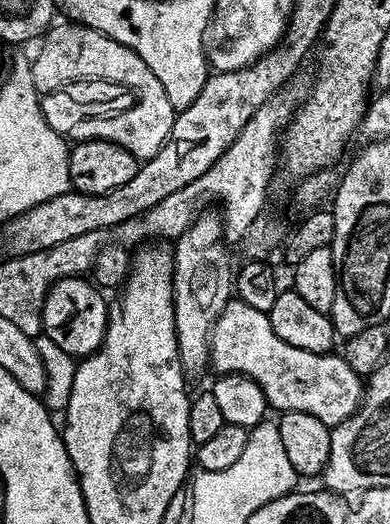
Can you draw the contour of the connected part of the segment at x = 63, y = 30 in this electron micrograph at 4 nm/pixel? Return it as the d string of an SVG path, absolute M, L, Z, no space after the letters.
M70 20L52 25L42 35L42 42L39 55L31 62L31 75L36 92L42 96L45 120L58 134L75 142L94 138L109 140L113 144L121 144L121 148L133 152L133 156L140 160L152 158L157 156L157 152L161 152L175 123L177 111L169 104L169 96L165 96L161 80L153 76L153 72L145 64L145 60L137 56L137 52L93 28L80 26Z

